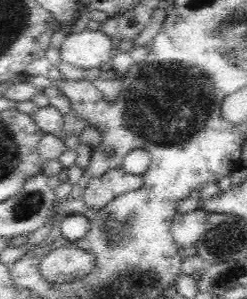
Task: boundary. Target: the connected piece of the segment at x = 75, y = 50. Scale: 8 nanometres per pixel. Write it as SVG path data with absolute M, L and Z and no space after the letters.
M82 25L68 28L68 34L59 47L62 61L78 67L92 69L92 75L100 65L105 68L112 63L112 42L102 30L92 31Z

